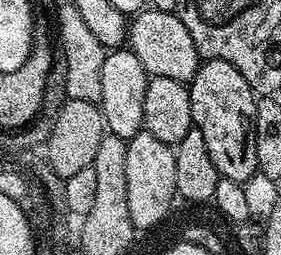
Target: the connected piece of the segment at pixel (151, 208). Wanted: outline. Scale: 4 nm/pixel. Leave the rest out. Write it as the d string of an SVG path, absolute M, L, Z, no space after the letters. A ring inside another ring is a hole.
M146 130L139 131L133 139L128 140L126 149L126 201L130 201L130 221L133 228L148 231L156 227L167 215L172 206L168 200L176 199L176 182L174 181L175 150L169 144L158 141Z

